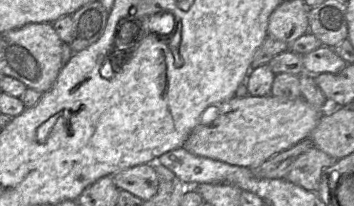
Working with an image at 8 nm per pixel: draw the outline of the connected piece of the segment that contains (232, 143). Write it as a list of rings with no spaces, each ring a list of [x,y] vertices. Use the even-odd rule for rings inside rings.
[[[271,94],[243,98],[234,96],[213,106],[215,108],[207,115],[209,118],[215,117],[212,123],[201,124],[200,118],[200,124],[182,147],[198,156],[250,169],[257,168],[274,155],[308,138],[325,113],[314,109],[303,98],[287,100]]]

